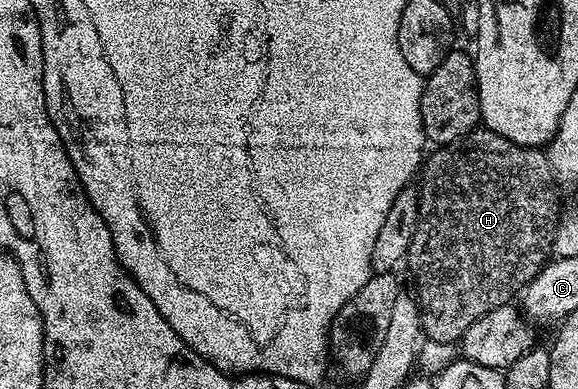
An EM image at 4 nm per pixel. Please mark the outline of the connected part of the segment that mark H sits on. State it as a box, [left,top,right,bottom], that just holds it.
[405,128,561,343]

